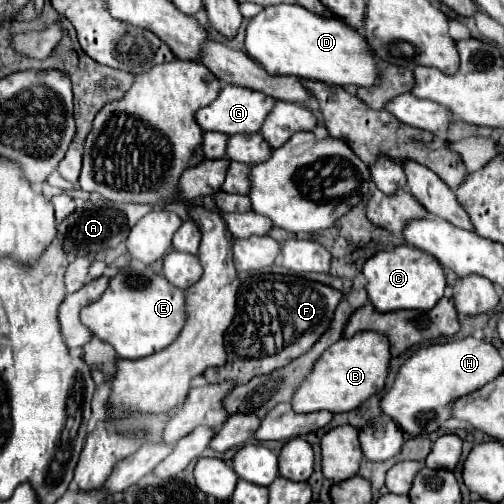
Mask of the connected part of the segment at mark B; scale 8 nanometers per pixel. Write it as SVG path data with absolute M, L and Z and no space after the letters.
M358 332L352 338L340 338L316 360L312 372L296 388L290 406L294 412L328 410L332 414L338 414L354 410L366 398L384 388L388 362L388 340L384 340L384 336L380 336L378 332Z

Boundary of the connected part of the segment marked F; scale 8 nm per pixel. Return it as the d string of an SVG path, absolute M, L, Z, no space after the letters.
M246 274L236 296L236 316L224 332L228 360L220 368L206 370L206 382L246 384L254 376L262 376L290 364L294 358L308 352L312 344L326 332L332 312L342 296L342 292L326 284L300 276Z

